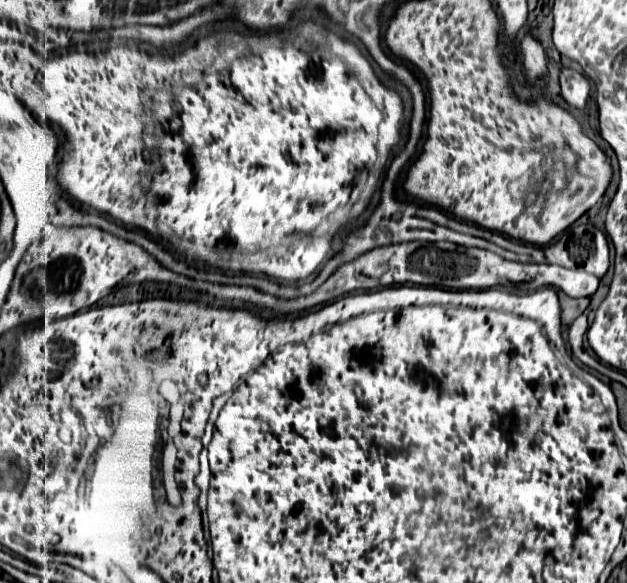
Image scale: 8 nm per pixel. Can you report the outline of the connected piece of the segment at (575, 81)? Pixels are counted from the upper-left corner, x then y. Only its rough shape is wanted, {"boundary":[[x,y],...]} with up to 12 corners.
{"boundary":[[562,69],[562,97],[572,109],[586,107],[590,85],[574,69]]}

